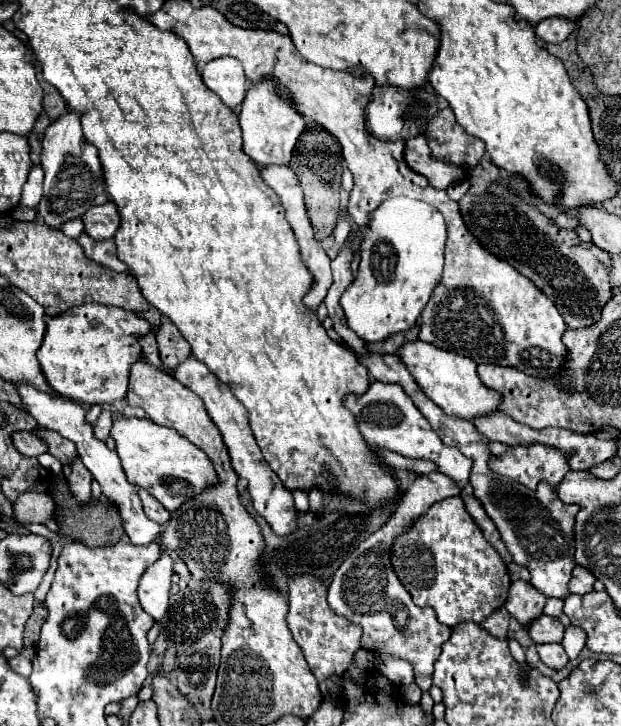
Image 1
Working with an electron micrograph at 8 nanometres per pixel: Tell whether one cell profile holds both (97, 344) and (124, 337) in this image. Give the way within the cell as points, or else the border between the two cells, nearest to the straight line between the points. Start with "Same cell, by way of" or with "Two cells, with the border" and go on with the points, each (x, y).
Same cell, by way of (105, 336)

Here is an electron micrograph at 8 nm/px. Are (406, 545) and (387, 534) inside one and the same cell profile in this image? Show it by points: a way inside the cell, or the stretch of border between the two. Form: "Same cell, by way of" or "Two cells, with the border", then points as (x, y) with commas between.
Two cells, with the border (404, 585), (398, 579), (391, 562), (392, 547), (402, 535), (412, 530), (414, 523), (420, 517), (423, 517), (428, 512)

